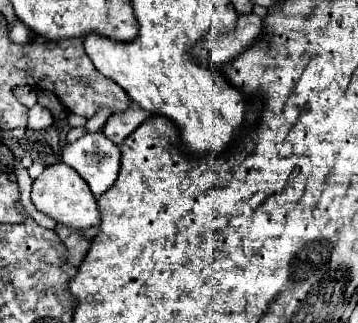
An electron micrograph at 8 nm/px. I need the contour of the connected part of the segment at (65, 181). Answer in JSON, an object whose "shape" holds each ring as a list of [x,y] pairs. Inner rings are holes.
{"shape":[[[55,163],[45,167],[45,171],[33,181],[31,201],[37,211],[45,213],[47,217],[55,219],[61,225],[69,225],[73,229],[87,229],[101,223],[101,213],[97,207],[97,199],[89,191],[89,185],[65,163]]]}

